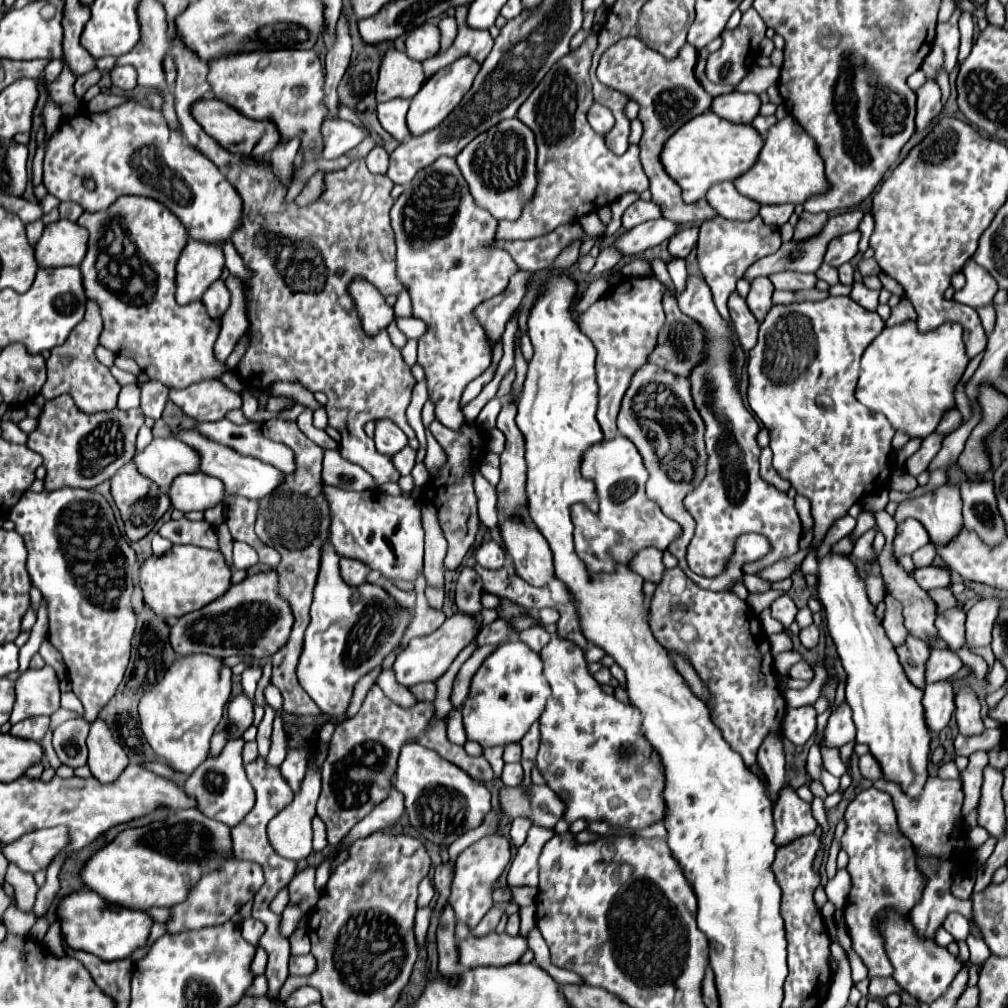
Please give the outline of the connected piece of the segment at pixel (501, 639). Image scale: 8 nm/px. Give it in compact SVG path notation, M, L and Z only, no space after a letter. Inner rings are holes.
M496 619L494 623L490 625L484 625L480 635L476 637L476 647L482 647L482 645L490 645L490 643L506 643L512 639L512 633L508 629L508 623L504 619Z

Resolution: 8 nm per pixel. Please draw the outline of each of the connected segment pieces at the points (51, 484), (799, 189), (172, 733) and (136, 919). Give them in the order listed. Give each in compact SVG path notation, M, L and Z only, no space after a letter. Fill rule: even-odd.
M58 395L44 403L36 429L28 435L28 447L42 455L46 477L44 489L54 491L62 487L92 489L112 479L122 465L136 453L136 433L144 423L140 409L112 409L98 413L84 413L76 407L70 395Z
M786 115L764 133L764 145L756 163L750 167L750 171L734 179L734 187L738 189L738 193L754 199L760 205L798 205L804 203L810 195L826 191L828 183L824 175L824 163L818 155L814 139L810 139L810 135L806 135L806 131L802 131L798 123L794 123L790 115Z
M204 653L176 657L162 681L140 699L138 707L144 737L154 753L166 759L172 769L190 775L208 757L210 737L222 719L230 691L232 671L222 663L222 659Z
M80 889L70 895L64 895L58 903L60 931L62 939L74 951L90 951L106 961L118 961L130 957L136 949L144 947L152 927L152 919L144 911L126 909L114 903L104 901L90 889Z

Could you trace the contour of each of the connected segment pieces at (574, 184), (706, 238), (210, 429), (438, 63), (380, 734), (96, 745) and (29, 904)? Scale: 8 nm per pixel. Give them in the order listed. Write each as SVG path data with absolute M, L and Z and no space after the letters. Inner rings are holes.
M590 35L576 51L564 55L538 83L522 103L516 117L536 135L538 145L538 191L534 203L522 211L522 219L498 223L500 241L532 239L554 231L562 223L574 223L580 217L614 203L624 193L642 193L648 189L648 177L638 159L638 145L630 145L624 155L614 155L602 135L586 123L586 111L592 105L588 69L596 49L596 35Z
M716 215L700 225L700 239L698 239L698 249L696 249L698 267L700 267L700 273L704 275L704 281L712 289L718 313L726 321L730 321L726 301L734 293L736 281L744 275L746 267L750 267L754 261L774 253L780 245L782 245L780 229L774 225L766 225L760 215L756 215L750 221L730 221L730 219Z
M222 419L214 423L198 423L196 429L202 431L202 435L210 435L210 439L218 439L218 443L226 443L244 455L254 455L284 473L294 473L294 453L286 445L266 439L258 423L234 425L228 419Z
M456 9L454 17L458 21L458 37L456 37L456 41L452 43L450 49L436 55L434 59L422 61L424 75L434 75L438 69L454 63L456 59L460 59L464 55L474 57L478 63L482 63L482 59L486 59L486 55L490 53L490 49L494 45L494 39L484 29L468 27L466 25L466 13L468 13L468 9Z
M372 685L360 711L336 725L336 731L328 745L326 761L322 765L322 793L316 807L318 817L326 823L328 843L338 845L360 819L364 819L378 803L382 803L390 795L396 775L396 761L406 741L434 749L438 755L458 765L476 781L492 781L492 769L486 759L470 757L464 747L450 743L446 737L446 721L434 721L434 715L434 703L430 701L418 701L410 709L404 709L386 699L378 685Z
M102 719L90 723L88 767L92 775L102 783L110 783L118 779L118 775L126 769L126 763L128 763L128 755L114 741L108 725Z
M10 865L8 873L6 873L6 883L10 883L16 889L18 909L24 911L24 913L32 913L36 893L38 893L38 885L36 885L34 877L30 873L20 871L16 865Z

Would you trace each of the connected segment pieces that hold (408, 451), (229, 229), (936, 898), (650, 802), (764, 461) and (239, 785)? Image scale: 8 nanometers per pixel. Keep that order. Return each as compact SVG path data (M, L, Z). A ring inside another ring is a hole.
M409 445L404 447L402 451L398 451L392 461L396 465L396 469L400 471L400 475L408 475L412 471L412 465L414 465L414 457L416 457L416 451Z
M126 101L106 113L90 113L82 109L82 113L66 117L46 145L44 185L48 193L60 201L74 201L86 211L110 207L118 195L142 195L158 199L182 221L190 239L202 243L224 245L232 233L242 227L242 199L238 199L238 193L224 179L222 171L218 171L218 167L214 167L214 163L210 163L204 155L198 155L198 151L194 151L182 135L174 135L174 131L166 127L160 111L132 101ZM88 175L96 181L94 191L88 191L82 185L82 179Z
M918 859L918 867L924 871L924 875L928 877L928 885L924 887L924 895L920 899L920 903L912 909L910 913L910 921L912 921L912 927L916 931L918 937L926 937L926 939L934 939L938 927L944 923L944 919L950 915L950 913L960 913L968 919L970 923L970 933L974 937L982 937L980 929L976 927L974 919L972 919L972 903L970 899L962 901L962 899L956 899L952 893L950 893L950 885L952 885L952 875L954 875L954 863L950 861L938 861L938 859Z
M552 637L550 643L540 651L540 659L544 663L544 675L552 687L552 695L560 701L560 703L546 703L546 709L544 713L540 715L540 749L538 749L538 755L536 755L536 769L542 773L546 785L564 801L566 809L564 809L564 815L562 819L572 823L576 819L584 819L584 821L606 821L610 823L612 829L632 829L632 831L638 831L638 829L644 829L652 823L658 823L658 821L664 821L664 815L666 815L666 803L662 799L662 791L666 787L666 775L664 775L664 765L662 765L662 759L658 755L658 751L648 743L648 739L642 735L640 727L642 727L642 713L636 709L636 707L630 707L630 705L624 705L620 703L616 697L604 693L598 685L598 681L588 673L586 669L586 659L584 659L584 653L582 649L568 641L568 639L562 639L562 637Z
M764 447L764 449L762 449L762 455L760 455L760 477L762 477L764 481L776 485L776 487L782 489L782 491L788 491L788 489L790 489L790 481L782 479L782 477L774 471L774 467L772 467L772 451L770 451L770 447Z
M230 739L218 757L206 759L184 783L184 791L196 801L196 809L210 819L226 823L228 827L236 827L238 823L242 823L254 807L254 789L250 787L250 781L244 773L242 747L244 739Z

